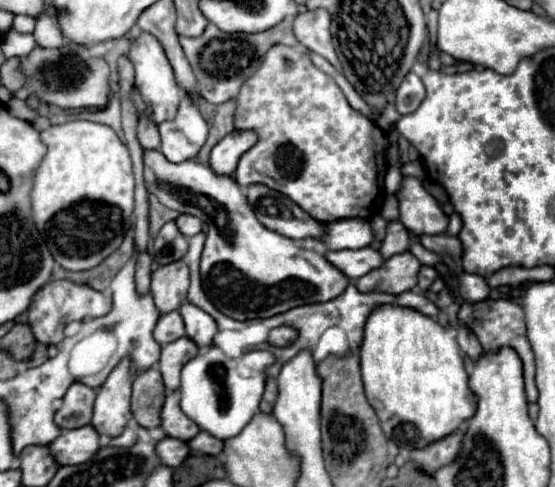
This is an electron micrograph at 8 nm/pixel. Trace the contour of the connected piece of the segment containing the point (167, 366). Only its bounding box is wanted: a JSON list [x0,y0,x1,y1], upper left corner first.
[159,337,199,389]

